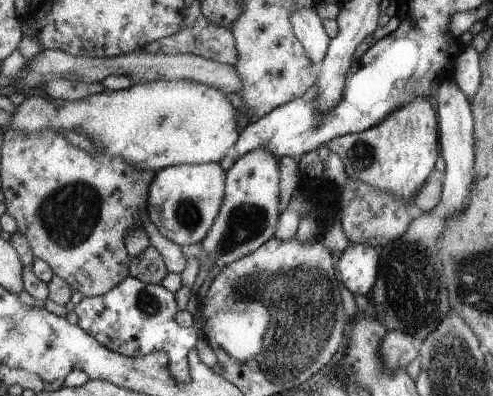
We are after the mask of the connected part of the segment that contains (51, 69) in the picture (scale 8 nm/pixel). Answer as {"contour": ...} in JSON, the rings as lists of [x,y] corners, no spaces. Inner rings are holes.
{"contour":[[[42,49],[34,56],[27,72],[21,77],[20,82],[30,88],[41,87],[51,79],[67,79],[70,81],[83,81],[86,83],[102,83],[111,75],[129,77],[134,85],[145,84],[153,81],[180,81],[186,80],[202,85],[207,85],[217,90],[224,91],[225,94],[239,94],[241,79],[232,65],[218,63],[203,57],[192,55],[191,53],[179,53],[176,55],[164,55],[161,53],[146,53],[137,51],[134,53],[103,55],[93,57],[89,53],[81,56],[70,55],[59,49]]]}

